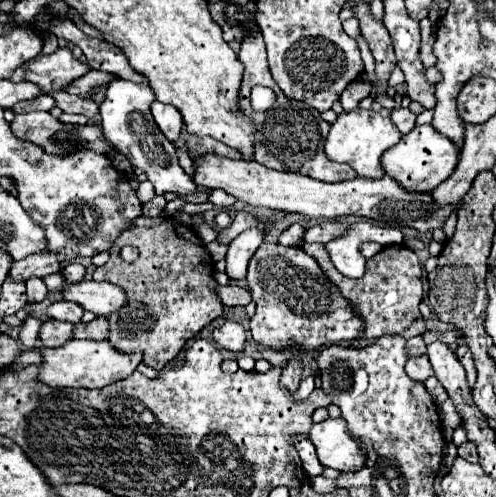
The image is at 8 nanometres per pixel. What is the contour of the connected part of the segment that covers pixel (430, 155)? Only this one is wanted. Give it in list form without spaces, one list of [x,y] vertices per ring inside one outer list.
[[[432,124],[416,126],[412,132],[400,138],[394,148],[388,148],[382,156],[382,166],[388,176],[398,180],[402,186],[410,188],[412,192],[428,192],[442,184],[456,168],[460,160],[460,146],[452,142],[448,136],[434,130]]]

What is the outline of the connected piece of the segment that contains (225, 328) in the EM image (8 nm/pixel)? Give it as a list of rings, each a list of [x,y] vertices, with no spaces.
[[[228,320],[226,324],[214,328],[214,340],[218,346],[232,350],[232,352],[242,352],[246,344],[246,330],[240,322]]]

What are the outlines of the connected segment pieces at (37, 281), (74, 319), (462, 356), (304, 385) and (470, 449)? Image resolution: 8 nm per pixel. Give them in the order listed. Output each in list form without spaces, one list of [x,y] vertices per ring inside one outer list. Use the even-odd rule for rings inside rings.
[[[30,278],[26,280],[26,292],[30,294],[30,302],[42,302],[48,294],[42,278]]]
[[[62,300],[62,302],[54,302],[50,308],[48,308],[48,316],[54,318],[54,320],[66,320],[66,322],[72,322],[72,324],[78,324],[80,318],[84,314],[84,308],[76,302],[68,302],[68,300]]]
[[[458,346],[456,348],[456,356],[460,360],[460,364],[464,366],[466,374],[468,374],[468,382],[476,382],[476,368],[474,368],[474,360],[472,360],[472,352],[468,346]]]
[[[308,376],[308,378],[304,378],[304,380],[300,382],[298,390],[292,392],[292,398],[294,398],[296,402],[302,402],[302,400],[306,400],[306,398],[312,394],[312,390],[314,390],[314,378]]]
[[[468,440],[466,444],[462,444],[462,446],[458,448],[458,456],[460,456],[460,458],[464,458],[464,460],[468,460],[468,462],[478,462],[476,444],[472,444],[470,440]]]

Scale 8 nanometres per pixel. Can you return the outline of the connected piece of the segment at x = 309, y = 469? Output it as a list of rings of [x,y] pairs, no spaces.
[[[294,436],[294,446],[296,446],[296,450],[298,450],[300,458],[302,458],[302,466],[304,466],[306,474],[308,474],[310,478],[320,476],[320,474],[324,472],[324,466],[320,464],[320,460],[318,460],[318,456],[316,456],[314,444],[312,444],[306,436]]]

